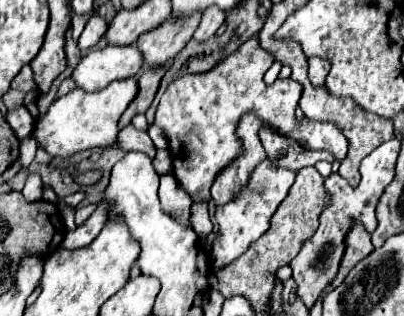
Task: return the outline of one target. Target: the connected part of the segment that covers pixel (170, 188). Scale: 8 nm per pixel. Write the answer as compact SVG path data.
M161 175L159 199L161 199L161 207L165 209L165 213L169 213L181 225L185 225L189 229L193 227L191 225L193 199L181 189L181 185L177 183L177 179L173 175Z

